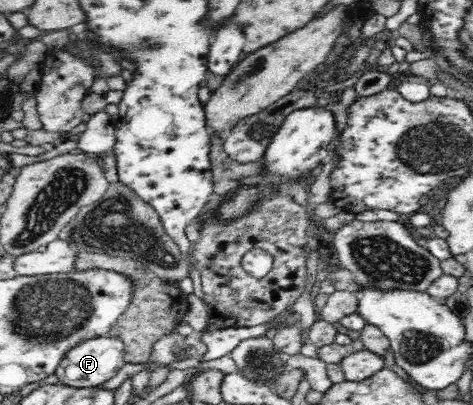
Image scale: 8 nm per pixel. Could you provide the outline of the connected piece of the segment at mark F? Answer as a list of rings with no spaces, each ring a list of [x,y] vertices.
[[[110,336],[91,338],[69,350],[60,361],[54,375],[60,383],[76,388],[103,385],[112,376],[116,376],[116,372],[126,364],[124,352],[124,343],[119,338]]]

